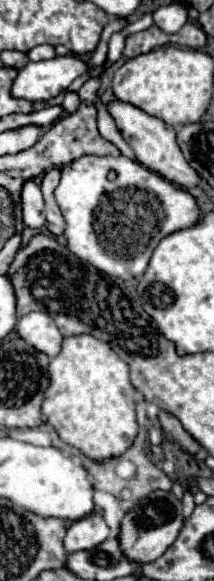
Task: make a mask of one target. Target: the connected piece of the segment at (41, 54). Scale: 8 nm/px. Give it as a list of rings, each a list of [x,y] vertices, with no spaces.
[[[40,45],[40,47],[32,47],[32,51],[28,51],[30,61],[44,61],[44,59],[54,59],[56,51],[52,45]]]

